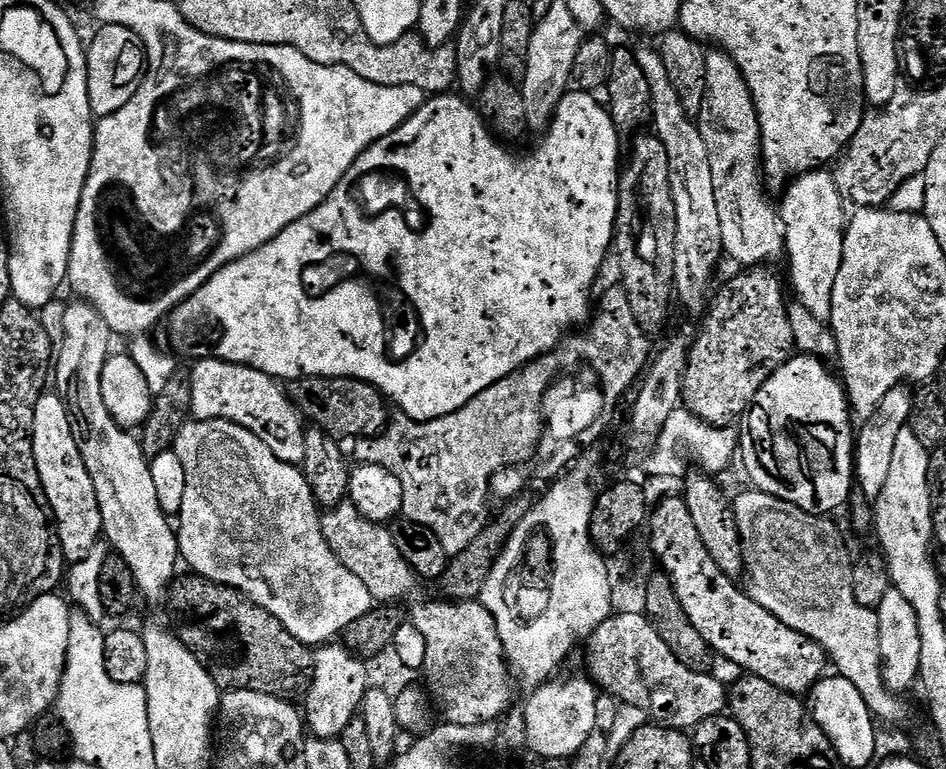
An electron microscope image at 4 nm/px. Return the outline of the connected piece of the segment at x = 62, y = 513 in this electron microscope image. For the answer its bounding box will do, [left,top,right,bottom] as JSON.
[32,394,104,565]

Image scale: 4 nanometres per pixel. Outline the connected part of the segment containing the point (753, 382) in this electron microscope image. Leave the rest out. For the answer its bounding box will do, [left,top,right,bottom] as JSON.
[683,270,794,426]

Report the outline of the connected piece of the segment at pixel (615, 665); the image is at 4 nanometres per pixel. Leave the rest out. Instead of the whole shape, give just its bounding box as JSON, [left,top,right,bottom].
[586,611,726,730]

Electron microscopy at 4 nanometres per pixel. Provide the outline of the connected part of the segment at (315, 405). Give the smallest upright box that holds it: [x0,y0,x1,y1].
[290,376,390,442]

